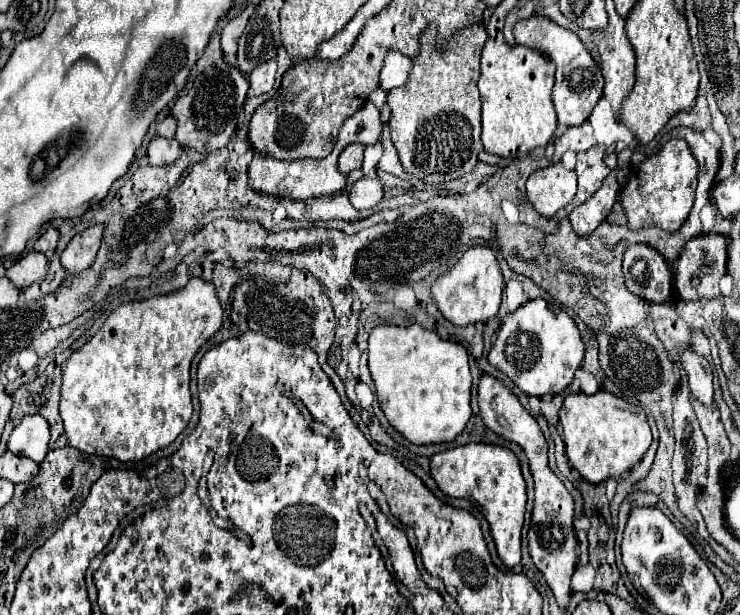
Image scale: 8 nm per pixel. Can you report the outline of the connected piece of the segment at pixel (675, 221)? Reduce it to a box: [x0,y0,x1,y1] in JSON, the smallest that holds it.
[620,137,698,231]

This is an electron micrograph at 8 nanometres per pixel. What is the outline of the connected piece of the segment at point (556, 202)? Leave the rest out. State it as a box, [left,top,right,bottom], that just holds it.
[526,161,576,217]

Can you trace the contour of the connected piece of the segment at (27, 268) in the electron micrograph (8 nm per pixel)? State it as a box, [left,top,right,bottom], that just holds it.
[6,251,48,289]

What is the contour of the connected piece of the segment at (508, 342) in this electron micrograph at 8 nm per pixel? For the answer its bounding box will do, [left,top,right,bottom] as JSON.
[488,299,584,395]

